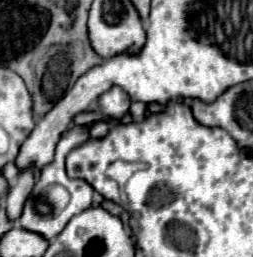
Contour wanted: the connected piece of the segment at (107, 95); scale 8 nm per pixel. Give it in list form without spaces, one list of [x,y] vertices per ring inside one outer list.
[[[113,85],[109,91],[99,95],[97,105],[99,105],[99,109],[101,109],[101,113],[105,117],[109,117],[109,119],[121,119],[129,111],[131,99],[127,97],[127,93],[123,93],[123,89]]]

